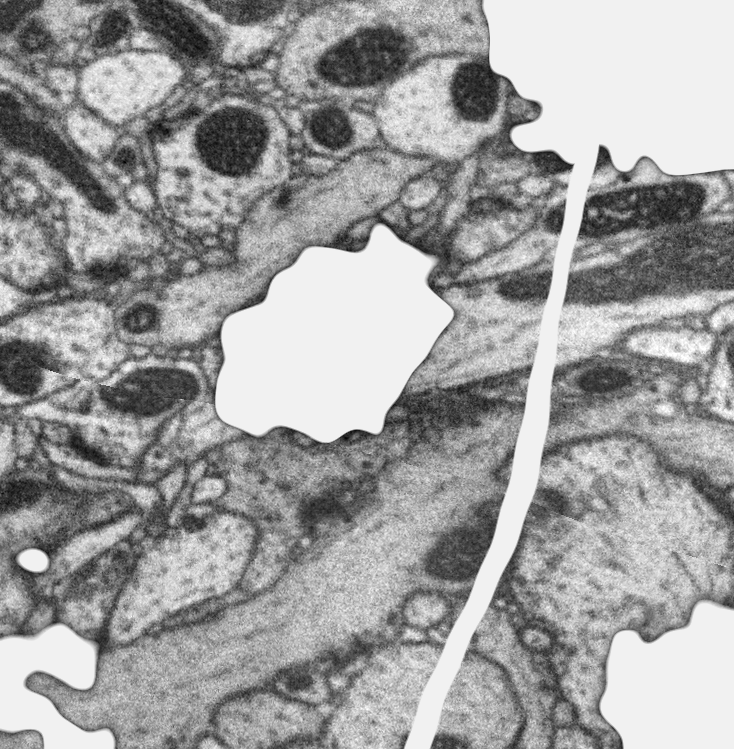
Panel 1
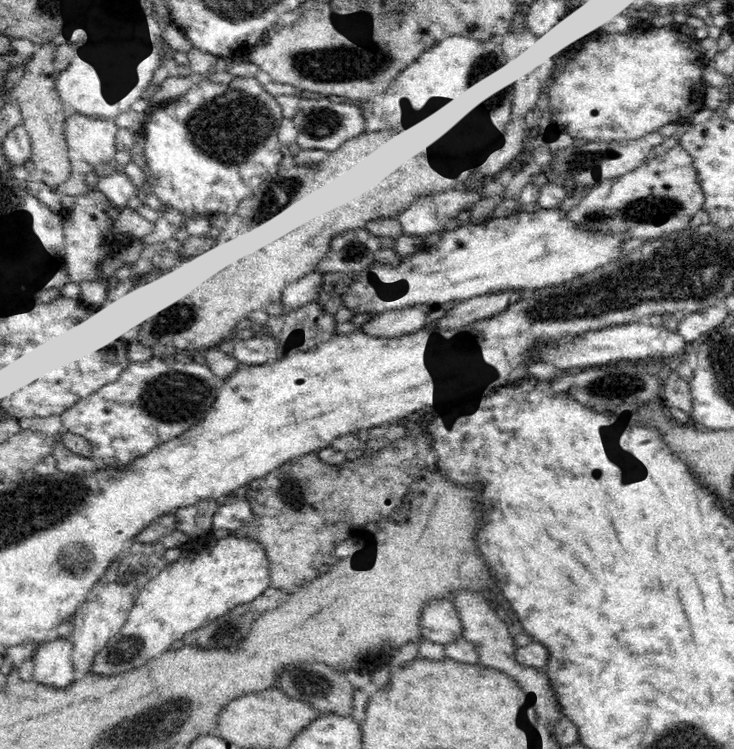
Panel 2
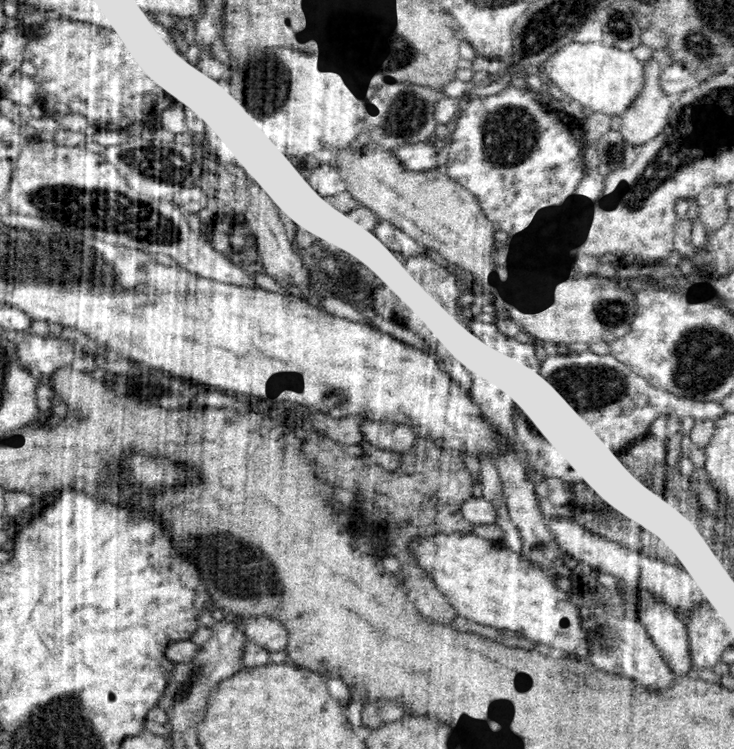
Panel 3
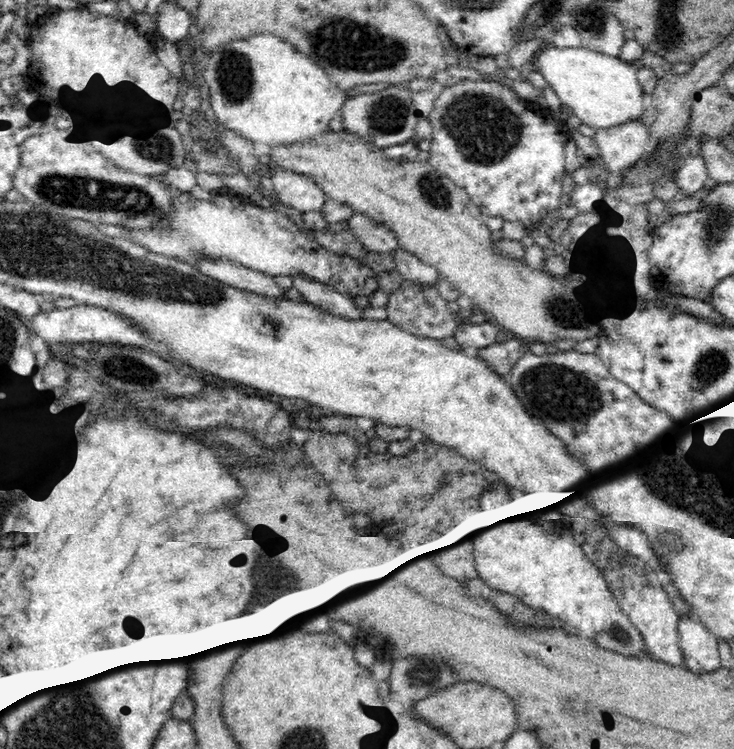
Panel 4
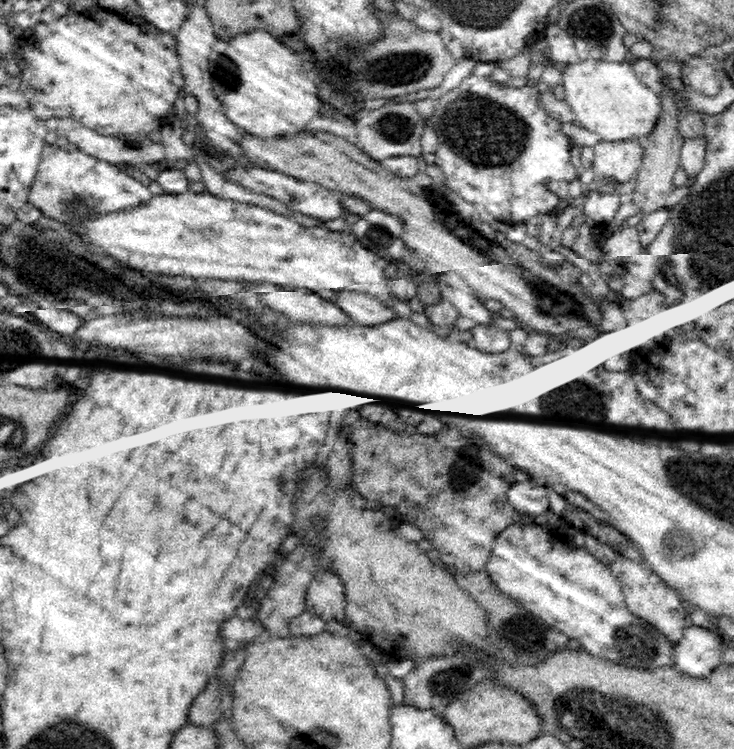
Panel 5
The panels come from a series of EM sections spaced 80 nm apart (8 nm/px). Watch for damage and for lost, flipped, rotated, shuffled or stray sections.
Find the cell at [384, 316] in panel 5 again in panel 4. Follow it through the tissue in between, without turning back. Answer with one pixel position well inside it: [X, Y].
[317, 296]

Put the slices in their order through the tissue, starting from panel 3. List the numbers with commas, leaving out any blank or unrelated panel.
3, 1, 4, 2, 5

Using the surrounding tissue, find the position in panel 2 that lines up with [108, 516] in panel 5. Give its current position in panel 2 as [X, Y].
[650, 547]

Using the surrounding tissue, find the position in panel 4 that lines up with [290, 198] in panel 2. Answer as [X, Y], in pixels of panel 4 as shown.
[424, 197]

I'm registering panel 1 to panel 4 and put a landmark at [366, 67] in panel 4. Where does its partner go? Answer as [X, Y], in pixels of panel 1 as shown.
[346, 83]

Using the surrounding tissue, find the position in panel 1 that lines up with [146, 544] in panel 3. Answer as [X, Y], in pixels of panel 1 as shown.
[582, 534]

